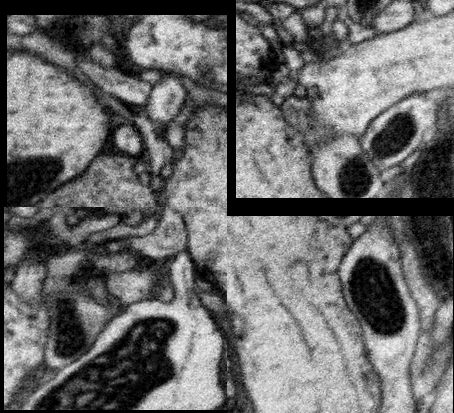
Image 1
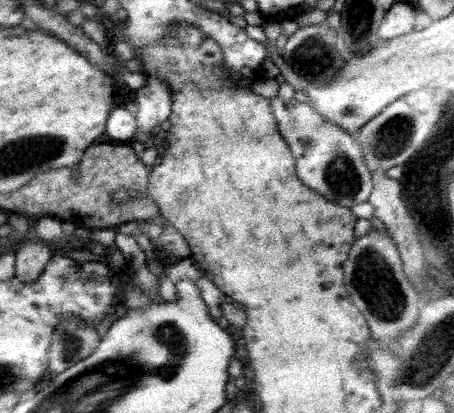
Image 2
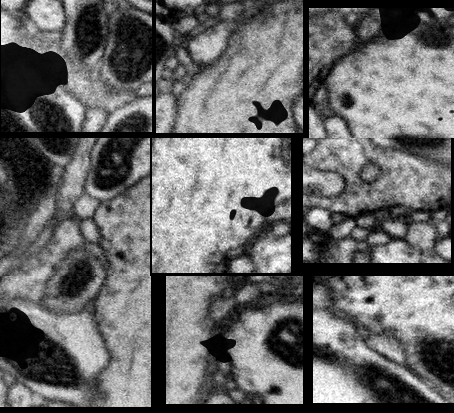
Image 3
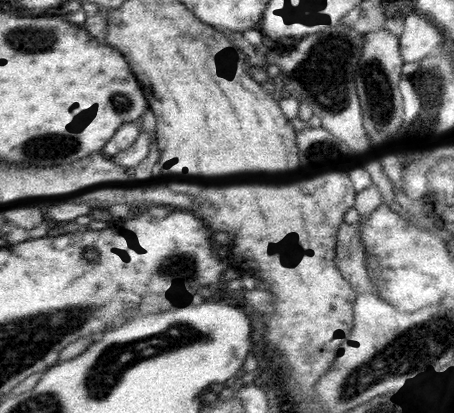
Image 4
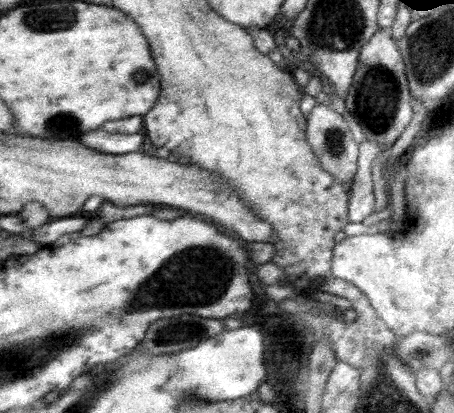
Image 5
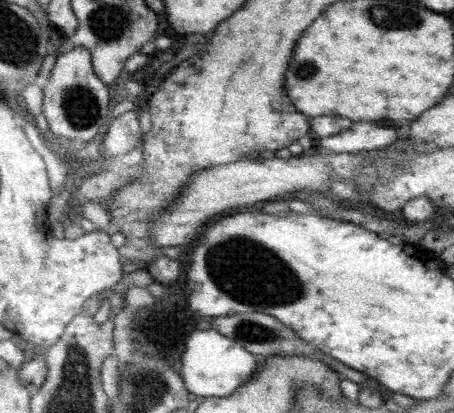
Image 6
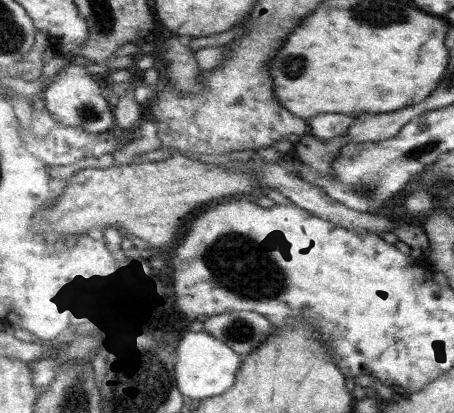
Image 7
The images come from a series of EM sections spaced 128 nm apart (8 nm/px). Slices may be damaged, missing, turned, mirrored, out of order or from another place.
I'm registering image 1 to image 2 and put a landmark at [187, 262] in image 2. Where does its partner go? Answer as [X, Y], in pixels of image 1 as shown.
[190, 259]

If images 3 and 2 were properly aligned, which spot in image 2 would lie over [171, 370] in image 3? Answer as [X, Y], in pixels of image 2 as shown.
[296, 380]

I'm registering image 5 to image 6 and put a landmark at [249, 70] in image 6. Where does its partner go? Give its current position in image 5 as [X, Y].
[204, 70]

